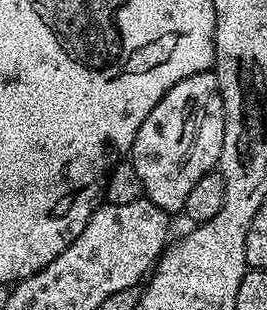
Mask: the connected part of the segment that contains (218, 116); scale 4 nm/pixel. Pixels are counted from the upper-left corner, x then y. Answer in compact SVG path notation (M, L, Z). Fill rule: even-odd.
M215 72L182 79L146 115L130 150L130 164L142 179L144 197L169 215L184 208L194 183L220 165L224 138L224 104Z

